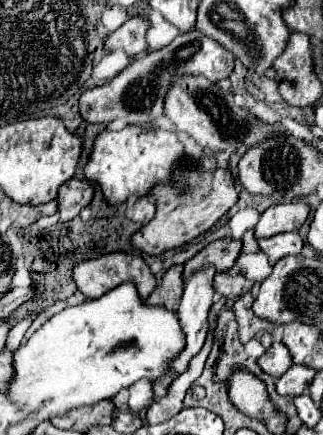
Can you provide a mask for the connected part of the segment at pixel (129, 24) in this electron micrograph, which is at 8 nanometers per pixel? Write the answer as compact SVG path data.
M139 16L129 18L123 26L119 26L115 32L109 34L107 48L109 50L123 48L127 50L129 56L137 56L147 50L147 40L145 40L147 30L149 30L149 20Z

